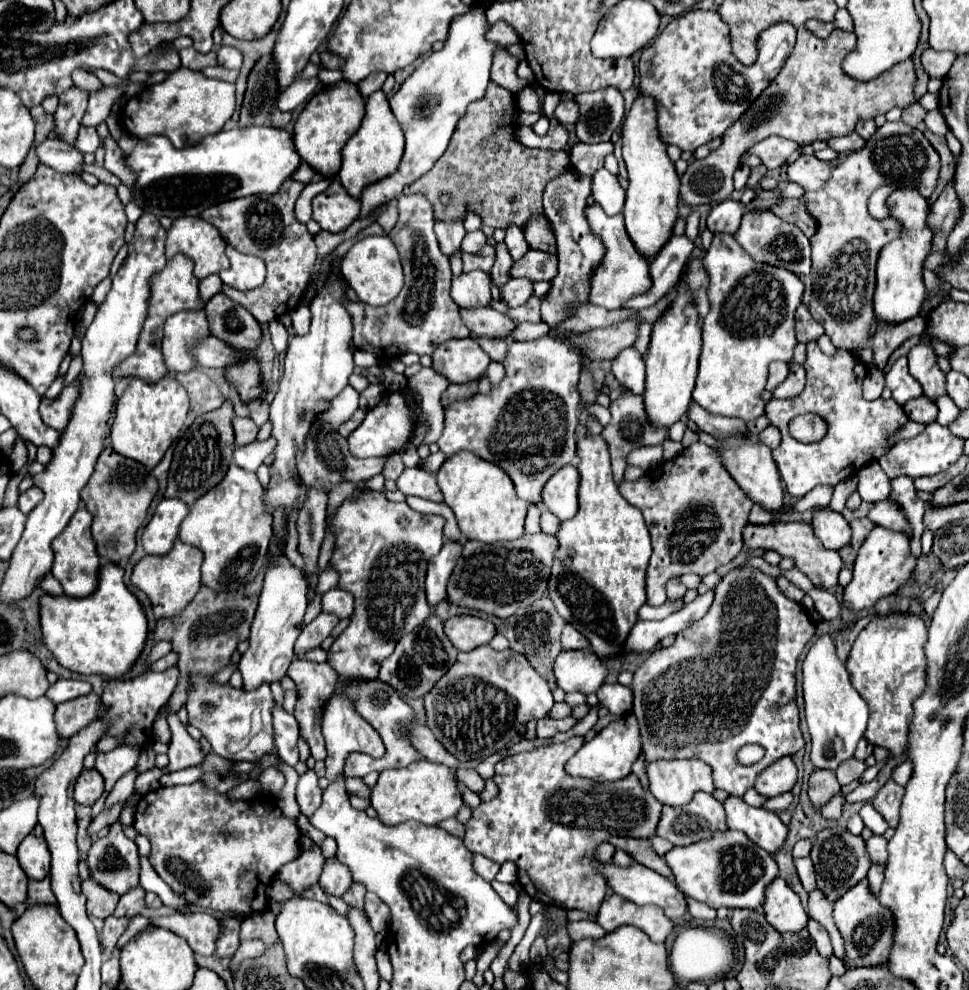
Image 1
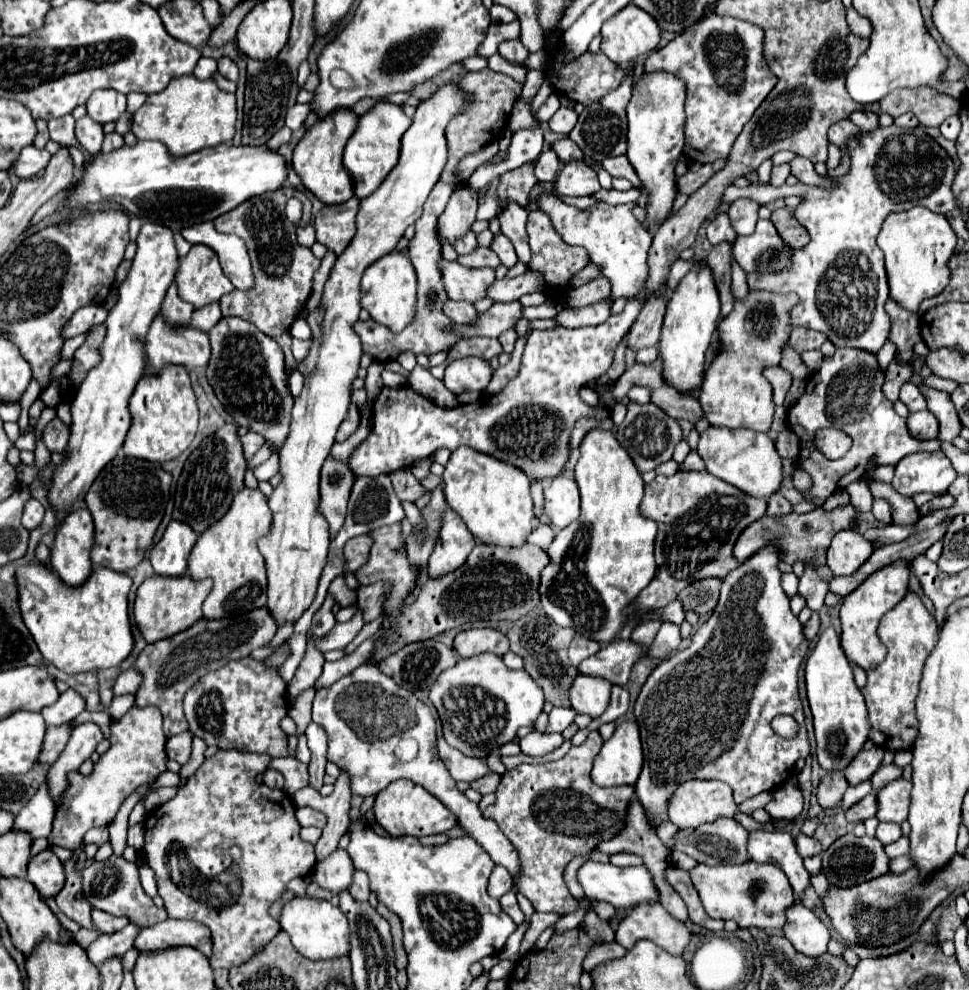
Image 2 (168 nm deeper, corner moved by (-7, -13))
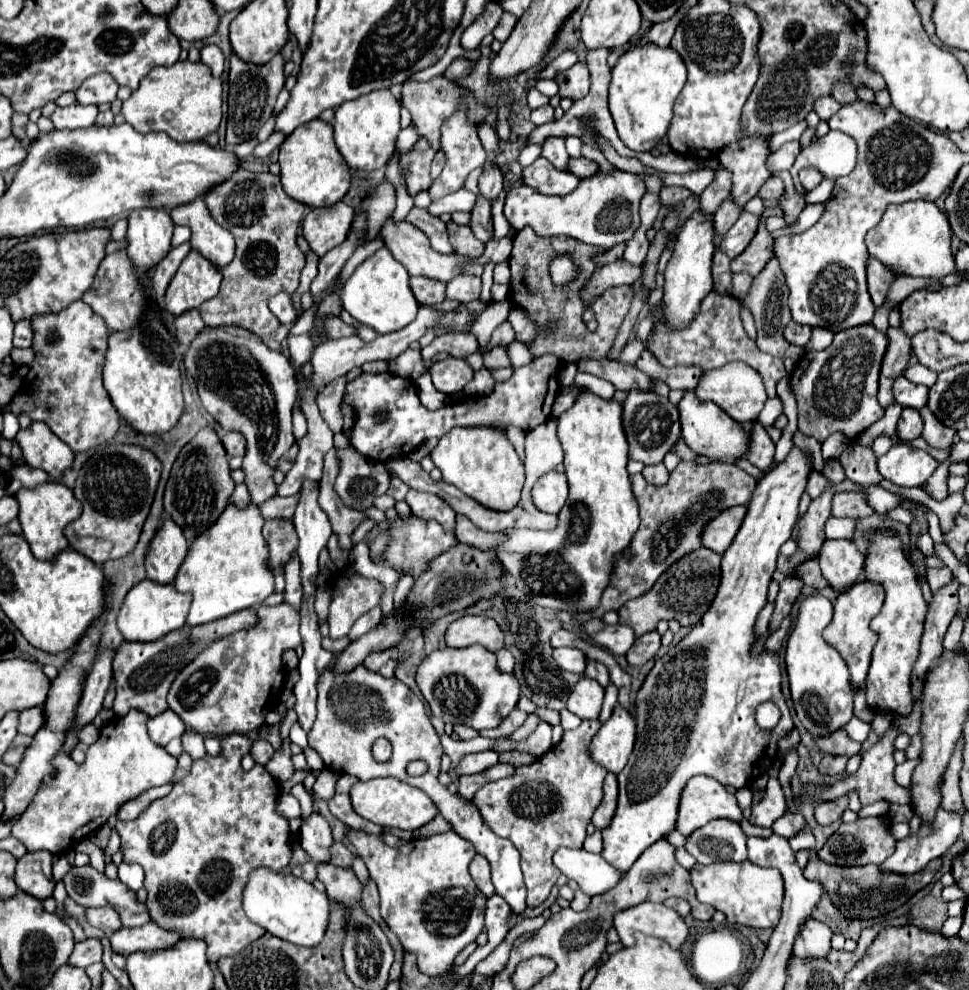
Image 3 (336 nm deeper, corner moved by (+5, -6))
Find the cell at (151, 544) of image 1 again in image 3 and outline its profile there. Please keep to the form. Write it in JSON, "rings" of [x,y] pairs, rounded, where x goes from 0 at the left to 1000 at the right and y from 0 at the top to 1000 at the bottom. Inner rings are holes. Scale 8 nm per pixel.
{"rings":[[[170,525],[150,560],[152,584],[162,590],[176,590],[193,560],[193,545],[181,527]]]}

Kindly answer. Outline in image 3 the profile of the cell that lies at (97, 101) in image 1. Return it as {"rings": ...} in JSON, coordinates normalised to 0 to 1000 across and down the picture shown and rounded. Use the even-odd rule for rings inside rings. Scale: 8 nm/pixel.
{"rings":[[[98,75],[92,77],[82,89],[79,89],[79,103],[82,105],[108,105],[108,103],[117,103],[121,99],[121,91],[123,85],[119,83],[119,79],[115,75]]]}

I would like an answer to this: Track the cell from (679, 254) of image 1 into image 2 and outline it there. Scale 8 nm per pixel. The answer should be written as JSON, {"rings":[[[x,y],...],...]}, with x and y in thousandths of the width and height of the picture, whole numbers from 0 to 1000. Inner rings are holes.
{"rings":[[[668,298],[651,302],[639,318],[631,318],[616,330],[550,332],[534,381],[529,381],[521,393],[507,403],[474,409],[470,413],[455,413],[441,401],[426,397],[422,391],[395,391],[393,399],[385,407],[383,437],[362,458],[360,472],[368,480],[389,482],[424,472],[428,466],[447,460],[451,454],[470,456],[474,449],[482,449],[494,458],[536,472],[548,486],[573,484],[581,478],[587,464],[587,445],[593,427],[600,421],[616,425],[628,421],[622,413],[602,407],[598,395],[628,373],[635,351],[655,326],[666,306]]]}

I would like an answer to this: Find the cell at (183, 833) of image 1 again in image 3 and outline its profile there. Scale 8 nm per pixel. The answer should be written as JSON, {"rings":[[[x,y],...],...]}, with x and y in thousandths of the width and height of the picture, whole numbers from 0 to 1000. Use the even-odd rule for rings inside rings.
{"rings":[[[238,741],[228,747],[230,758],[226,764],[199,768],[197,780],[185,788],[172,804],[158,808],[139,828],[121,828],[119,832],[125,846],[127,871],[139,871],[150,879],[150,915],[156,931],[168,939],[185,941],[187,947],[212,949],[216,972],[243,966],[263,947],[271,945],[273,939],[251,923],[251,895],[263,875],[282,875],[282,879],[290,879],[300,869],[298,832],[292,824],[284,822],[284,810],[288,806],[286,788],[267,772],[257,780],[249,776],[249,764],[257,760],[259,749],[261,747],[251,741]]]}

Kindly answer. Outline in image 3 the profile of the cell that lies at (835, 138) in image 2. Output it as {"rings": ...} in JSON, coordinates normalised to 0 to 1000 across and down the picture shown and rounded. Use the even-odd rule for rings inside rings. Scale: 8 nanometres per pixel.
{"rings":[[[847,97],[839,105],[839,111],[845,115],[847,121],[856,121],[866,109],[868,109],[868,105],[862,99],[858,99],[858,97]]]}

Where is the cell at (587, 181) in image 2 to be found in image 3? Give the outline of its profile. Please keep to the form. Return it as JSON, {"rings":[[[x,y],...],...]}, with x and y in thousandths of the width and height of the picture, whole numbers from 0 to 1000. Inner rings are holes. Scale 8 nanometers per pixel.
{"rings":[[[573,137],[562,139],[562,143],[558,147],[558,158],[564,160],[567,164],[571,164],[571,168],[575,172],[585,172],[587,156],[583,152],[583,141],[581,139],[573,139]]]}

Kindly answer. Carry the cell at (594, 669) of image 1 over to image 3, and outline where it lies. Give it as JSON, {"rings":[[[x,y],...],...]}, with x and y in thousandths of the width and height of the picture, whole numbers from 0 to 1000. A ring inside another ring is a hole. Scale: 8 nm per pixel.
{"rings":[[[602,683],[587,701],[585,717],[595,721],[600,727],[616,727],[620,719],[620,709],[622,693],[616,687]]]}

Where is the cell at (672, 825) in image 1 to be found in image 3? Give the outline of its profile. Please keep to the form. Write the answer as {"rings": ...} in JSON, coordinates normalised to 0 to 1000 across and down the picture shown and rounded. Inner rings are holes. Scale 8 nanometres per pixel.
{"rings":[[[738,828],[709,846],[709,861],[723,873],[767,871],[771,867],[769,840],[761,830]]]}

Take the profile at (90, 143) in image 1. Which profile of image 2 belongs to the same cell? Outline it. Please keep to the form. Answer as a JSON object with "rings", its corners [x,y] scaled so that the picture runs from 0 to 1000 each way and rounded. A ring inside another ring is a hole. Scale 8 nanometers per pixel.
{"rings":[[[84,118],[79,122],[77,128],[77,138],[84,144],[84,148],[88,148],[94,157],[102,157],[104,155],[104,146],[106,146],[106,128],[98,122],[94,122],[94,118]]]}

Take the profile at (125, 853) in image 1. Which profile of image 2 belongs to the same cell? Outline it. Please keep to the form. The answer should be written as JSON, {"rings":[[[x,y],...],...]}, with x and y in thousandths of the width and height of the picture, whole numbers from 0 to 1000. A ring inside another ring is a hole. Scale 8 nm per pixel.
{"rings":[[[115,864],[110,870],[96,870],[86,878],[86,904],[98,918],[115,924],[129,924],[133,930],[143,930],[143,936],[160,934],[172,928],[170,918],[162,918],[156,906],[150,904],[143,890],[141,872],[135,872],[125,864]]]}

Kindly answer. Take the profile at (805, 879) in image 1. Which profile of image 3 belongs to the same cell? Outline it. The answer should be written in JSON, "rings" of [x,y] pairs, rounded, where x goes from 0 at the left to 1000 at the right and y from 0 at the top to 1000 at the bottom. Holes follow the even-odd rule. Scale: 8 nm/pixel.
{"rings":[[[831,834],[827,840],[822,840],[820,844],[816,844],[814,846],[814,853],[816,853],[816,857],[820,859],[820,861],[825,861],[825,859],[837,859],[839,855],[841,855],[841,844],[837,842],[837,838]]]}

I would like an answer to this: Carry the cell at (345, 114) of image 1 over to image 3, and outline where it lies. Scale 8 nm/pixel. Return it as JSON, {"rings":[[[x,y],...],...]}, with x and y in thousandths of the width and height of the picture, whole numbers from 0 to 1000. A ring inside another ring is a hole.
{"rings":[[[325,121],[317,127],[309,127],[294,143],[288,147],[288,168],[290,168],[290,186],[296,198],[317,206],[321,210],[344,208],[358,196],[362,188],[360,168],[350,158],[350,152],[344,141],[342,125]]]}

